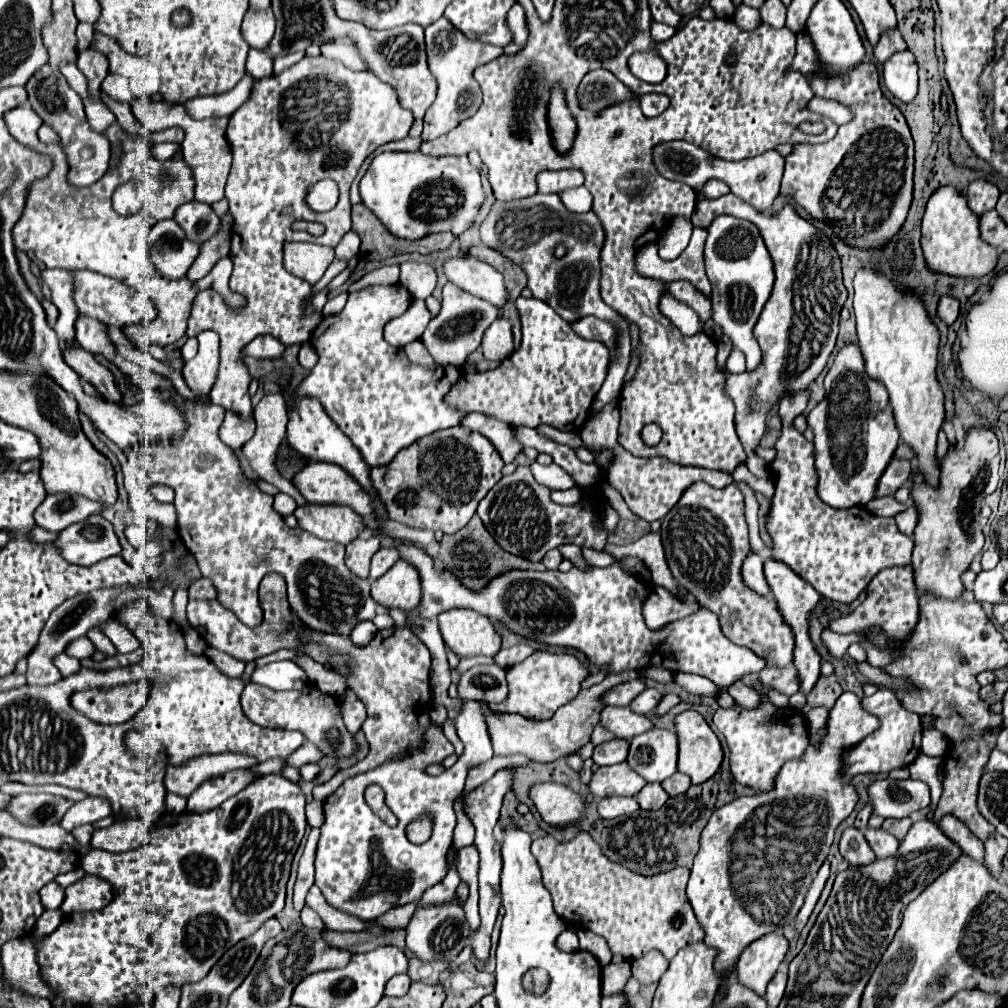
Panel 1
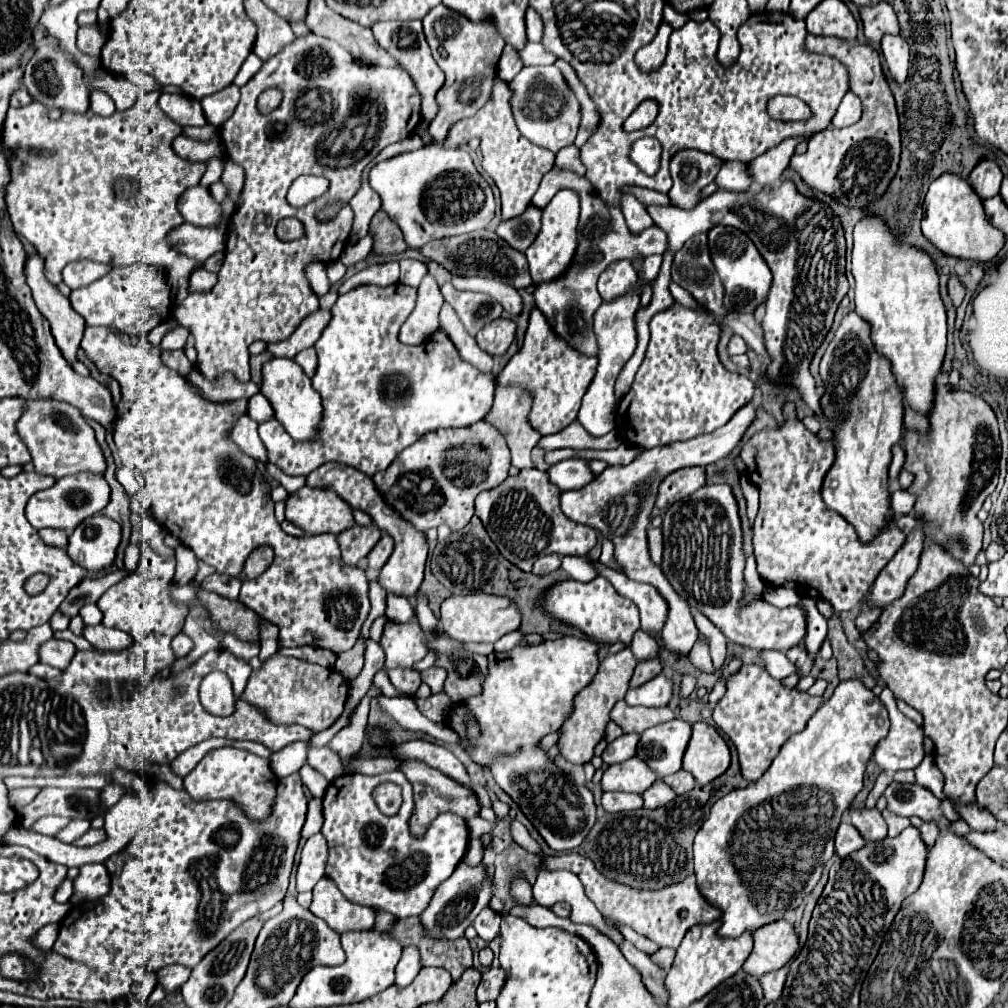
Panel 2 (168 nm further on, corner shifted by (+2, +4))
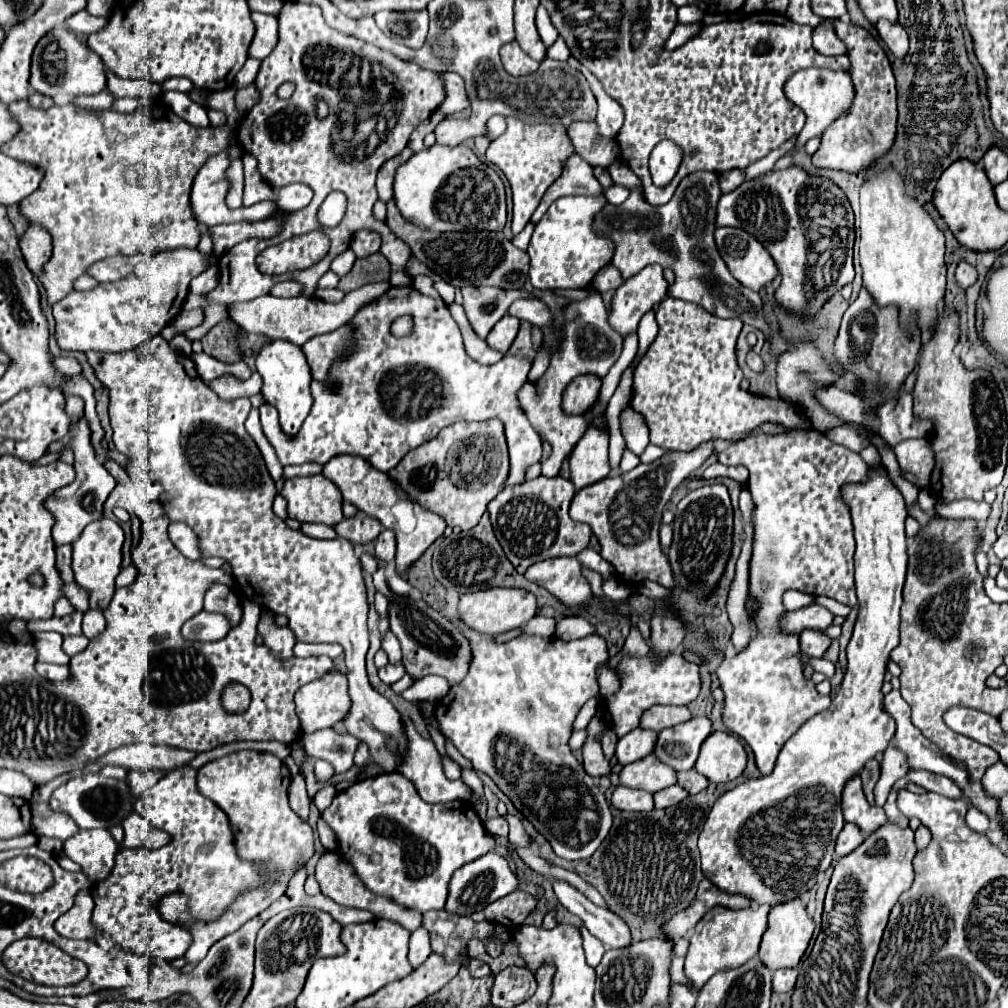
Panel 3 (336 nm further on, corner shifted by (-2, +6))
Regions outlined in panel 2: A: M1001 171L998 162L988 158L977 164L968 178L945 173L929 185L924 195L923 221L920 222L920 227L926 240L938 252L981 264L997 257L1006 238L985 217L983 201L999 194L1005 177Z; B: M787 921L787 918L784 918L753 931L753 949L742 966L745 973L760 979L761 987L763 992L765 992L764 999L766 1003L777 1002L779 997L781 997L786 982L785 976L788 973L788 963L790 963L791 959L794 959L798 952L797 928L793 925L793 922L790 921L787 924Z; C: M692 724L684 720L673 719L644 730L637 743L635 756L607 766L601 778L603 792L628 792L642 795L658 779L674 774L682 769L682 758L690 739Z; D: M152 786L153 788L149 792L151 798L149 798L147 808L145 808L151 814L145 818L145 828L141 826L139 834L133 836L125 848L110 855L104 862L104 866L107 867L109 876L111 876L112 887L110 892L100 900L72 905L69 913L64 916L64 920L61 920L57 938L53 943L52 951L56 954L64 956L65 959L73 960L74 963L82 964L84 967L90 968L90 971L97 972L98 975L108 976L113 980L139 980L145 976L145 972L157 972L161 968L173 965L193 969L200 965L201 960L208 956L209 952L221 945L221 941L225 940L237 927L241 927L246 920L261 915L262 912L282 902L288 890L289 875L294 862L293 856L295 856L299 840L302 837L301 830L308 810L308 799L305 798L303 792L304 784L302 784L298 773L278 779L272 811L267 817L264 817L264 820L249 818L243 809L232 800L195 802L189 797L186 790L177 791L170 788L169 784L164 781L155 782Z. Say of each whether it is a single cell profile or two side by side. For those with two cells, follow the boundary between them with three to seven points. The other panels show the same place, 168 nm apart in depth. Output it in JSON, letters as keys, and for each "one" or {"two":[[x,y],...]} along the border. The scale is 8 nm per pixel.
{"A":{"two":[[966,178],[970,187],[982,201]]},"B":{"two":[[787,965],[785,964],[777,969],[768,971],[760,979]]},"C":{"two":[[635,757],[638,757],[658,778]]},"D":"one"}

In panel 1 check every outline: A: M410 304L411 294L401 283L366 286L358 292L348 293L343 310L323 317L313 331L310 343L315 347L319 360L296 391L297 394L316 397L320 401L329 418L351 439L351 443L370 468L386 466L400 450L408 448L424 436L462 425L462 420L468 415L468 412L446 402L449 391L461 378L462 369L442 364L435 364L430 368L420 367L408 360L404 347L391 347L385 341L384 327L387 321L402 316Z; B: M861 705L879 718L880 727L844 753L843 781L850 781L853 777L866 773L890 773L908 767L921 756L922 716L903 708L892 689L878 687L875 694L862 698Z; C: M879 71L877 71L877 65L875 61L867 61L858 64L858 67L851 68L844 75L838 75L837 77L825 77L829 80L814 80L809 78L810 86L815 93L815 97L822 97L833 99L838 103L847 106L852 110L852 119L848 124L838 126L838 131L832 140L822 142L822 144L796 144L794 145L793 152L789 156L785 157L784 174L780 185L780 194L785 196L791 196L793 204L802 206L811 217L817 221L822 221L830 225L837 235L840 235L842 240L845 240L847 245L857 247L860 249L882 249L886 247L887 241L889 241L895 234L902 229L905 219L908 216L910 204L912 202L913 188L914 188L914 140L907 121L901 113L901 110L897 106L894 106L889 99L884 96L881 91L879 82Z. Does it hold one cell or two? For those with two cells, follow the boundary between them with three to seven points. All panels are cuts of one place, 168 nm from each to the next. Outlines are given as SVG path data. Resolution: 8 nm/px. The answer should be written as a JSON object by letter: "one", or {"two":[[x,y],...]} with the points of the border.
{"A":"one","B":"one","C":"one"}

